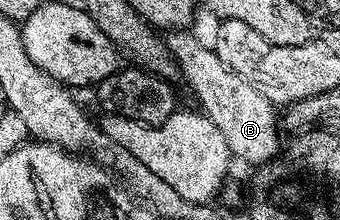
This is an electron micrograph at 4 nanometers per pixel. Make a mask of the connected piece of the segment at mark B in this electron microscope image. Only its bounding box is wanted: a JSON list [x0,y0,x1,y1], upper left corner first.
[166,28,281,164]

